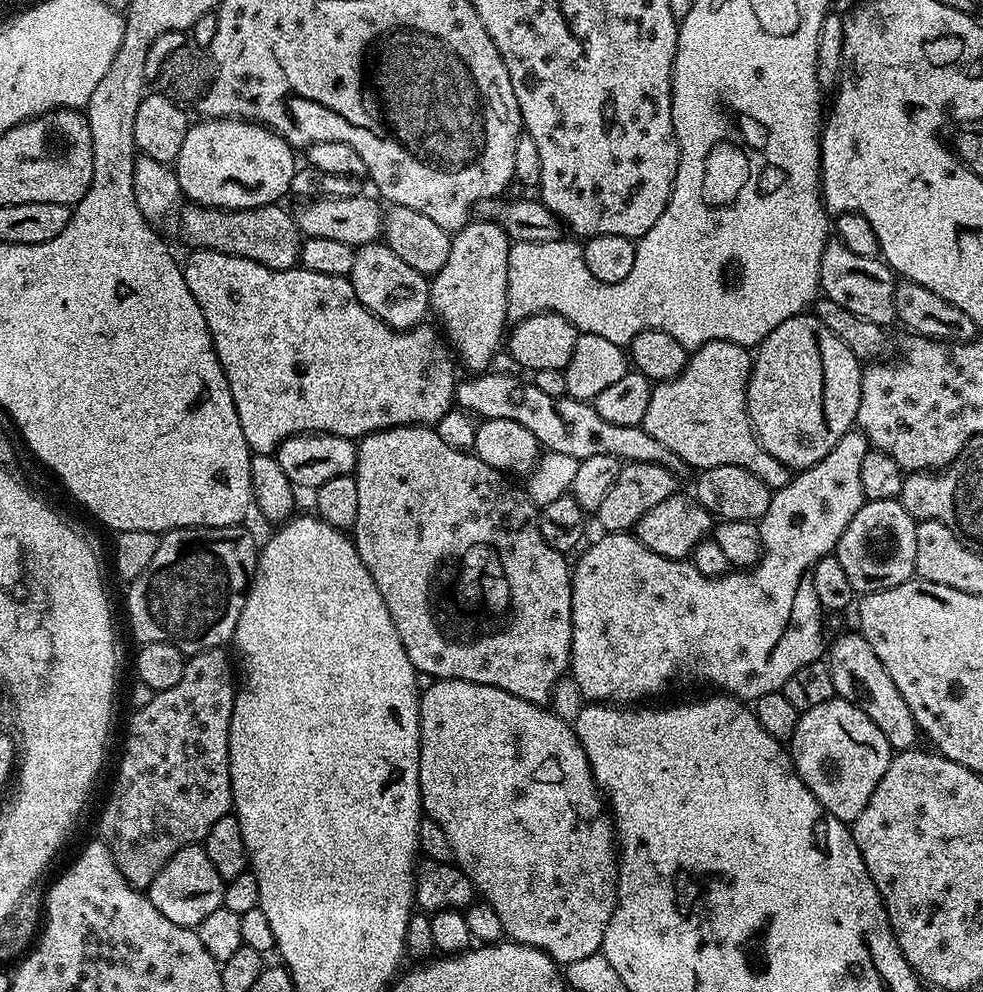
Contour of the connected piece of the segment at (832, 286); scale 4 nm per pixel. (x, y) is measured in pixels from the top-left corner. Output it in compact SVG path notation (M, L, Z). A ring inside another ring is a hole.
M839 238L829 239L828 245L822 250L819 291L827 299L838 302L838 306L846 306L846 310L850 310L850 314L858 314L858 318L866 318L870 322L881 326L888 326L888 323L893 323L896 320L894 290L897 283L897 277L894 275L892 269L884 263L883 259L876 256L854 254Z

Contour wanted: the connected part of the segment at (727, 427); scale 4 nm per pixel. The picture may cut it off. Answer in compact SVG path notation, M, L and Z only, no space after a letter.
M706 342L689 355L686 366L672 380L661 380L650 394L642 427L658 438L666 450L678 454L689 469L710 466L742 466L754 478L762 478L773 490L786 486L790 470L778 462L756 439L748 417L748 379L753 353L734 342Z

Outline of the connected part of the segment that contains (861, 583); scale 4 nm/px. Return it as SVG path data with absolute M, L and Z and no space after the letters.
M895 500L867 501L850 518L850 526L836 543L834 555L842 562L846 578L850 578L853 593L863 594L890 590L902 582L916 576L916 559L918 558L917 521Z

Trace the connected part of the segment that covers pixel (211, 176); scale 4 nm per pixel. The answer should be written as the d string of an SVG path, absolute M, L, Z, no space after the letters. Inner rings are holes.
M204 118L199 122L189 127L174 161L178 186L189 201L204 208L257 208L289 195L298 167L291 144L271 128L251 120Z

